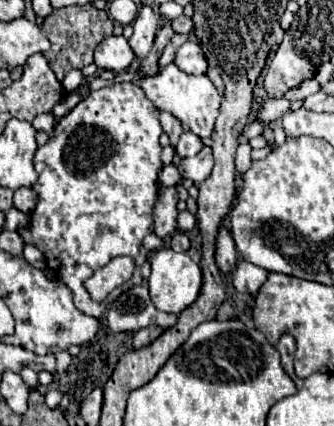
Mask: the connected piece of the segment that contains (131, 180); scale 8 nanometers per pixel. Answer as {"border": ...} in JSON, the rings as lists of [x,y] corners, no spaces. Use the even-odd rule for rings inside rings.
{"border":[[[119,82],[95,90],[85,100],[81,100],[67,116],[57,122],[49,142],[39,146],[35,152],[33,166],[39,174],[39,180],[33,184],[33,190],[37,192],[39,202],[31,212],[31,228],[19,232],[25,242],[35,244],[45,254],[49,268],[53,268],[71,288],[75,306],[87,316],[99,318],[121,292],[143,282],[139,274],[141,264],[147,260],[143,238],[153,232],[153,206],[159,192],[157,174],[163,168],[163,148],[159,144],[161,134],[163,130],[159,124],[159,110],[145,96],[143,88],[137,88],[135,82]],[[117,256],[131,256],[135,260],[133,278],[121,284],[117,294],[109,294],[103,302],[95,302],[85,288],[85,280]]]}

